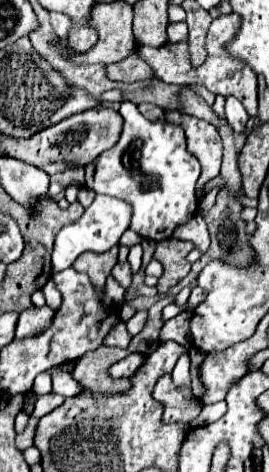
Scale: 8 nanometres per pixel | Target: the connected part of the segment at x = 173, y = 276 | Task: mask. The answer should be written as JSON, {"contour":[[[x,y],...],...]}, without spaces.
{"contour":[[[177,238],[157,242],[153,258],[157,258],[165,268],[165,272],[163,272],[163,276],[159,278],[159,284],[157,284],[159,296],[167,294],[173,286],[179,284],[179,280],[183,280],[189,274],[191,264],[187,262],[187,254],[193,248],[195,246],[191,242],[183,242],[183,240],[177,240]]]}

